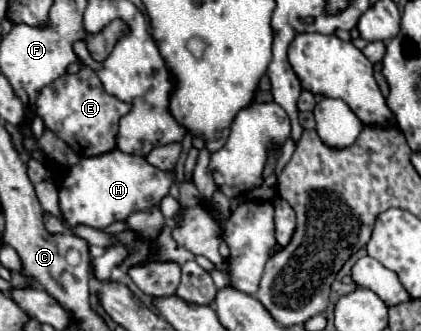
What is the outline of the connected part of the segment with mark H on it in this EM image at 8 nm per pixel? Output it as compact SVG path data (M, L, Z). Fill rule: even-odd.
M111 150L109 154L101 156L91 156L91 158L81 158L69 174L63 178L59 184L59 206L63 216L67 218L69 224L85 224L91 228L107 228L113 222L125 220L131 212L147 210L153 206L159 206L159 202L169 194L169 188L175 184L175 170L159 170L157 166L151 166L145 158L125 154L121 150Z

